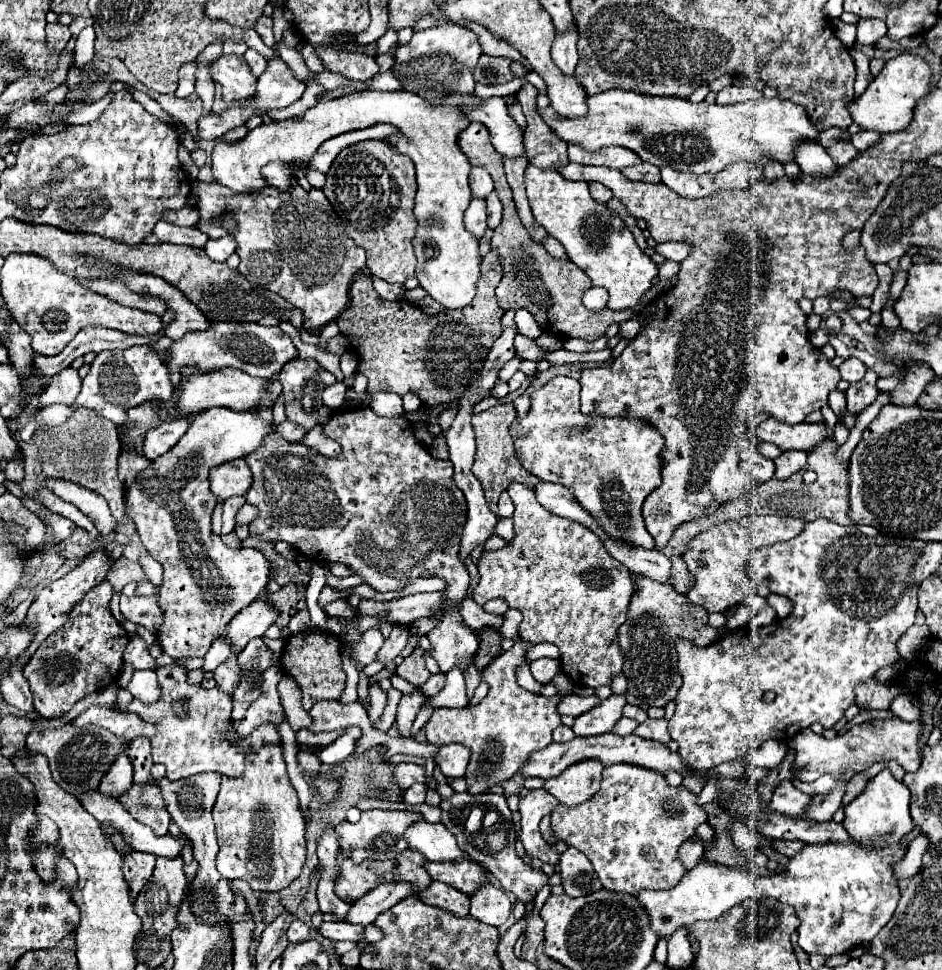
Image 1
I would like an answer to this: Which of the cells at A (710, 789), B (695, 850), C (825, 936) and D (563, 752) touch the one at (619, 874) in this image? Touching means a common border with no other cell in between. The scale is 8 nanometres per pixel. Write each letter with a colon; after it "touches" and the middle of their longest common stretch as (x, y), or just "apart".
A: touches (697, 800)
B: touches (678, 855)
C: touches (661, 889)
D: touches (637, 765)

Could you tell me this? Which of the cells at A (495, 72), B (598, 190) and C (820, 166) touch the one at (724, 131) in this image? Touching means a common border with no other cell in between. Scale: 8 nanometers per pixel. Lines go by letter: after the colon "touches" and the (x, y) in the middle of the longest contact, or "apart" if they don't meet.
A: apart
B: apart
C: touches (795, 143)

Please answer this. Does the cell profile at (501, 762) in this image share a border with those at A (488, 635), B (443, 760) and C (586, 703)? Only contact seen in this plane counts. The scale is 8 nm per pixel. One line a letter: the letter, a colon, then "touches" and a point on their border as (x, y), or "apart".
A: touches (491, 660)
B: touches (461, 745)
C: touches (556, 705)

